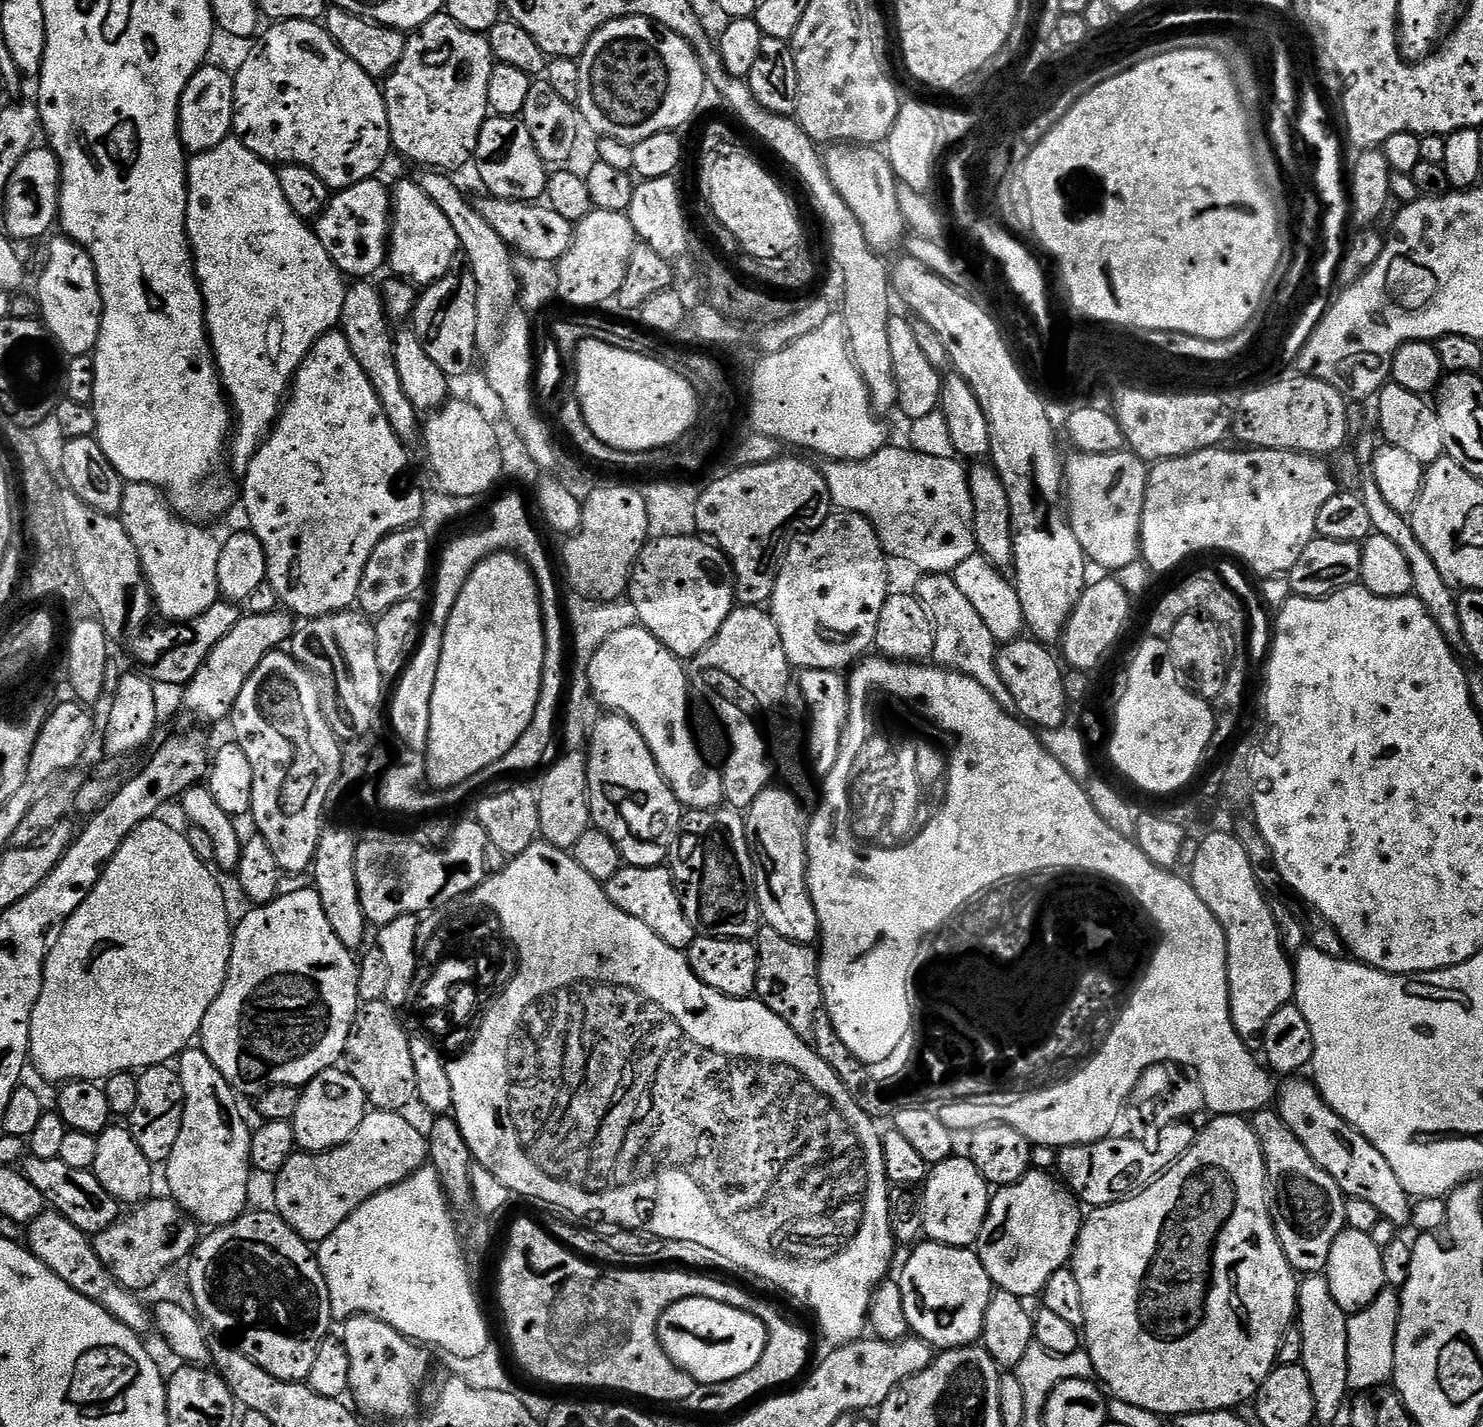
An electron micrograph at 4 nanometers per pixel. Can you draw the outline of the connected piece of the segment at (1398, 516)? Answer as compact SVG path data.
M1375 431L1372 432L1362 433L1356 442L1354 450L1359 468L1358 476L1360 478L1358 494L1363 498L1363 506L1369 511L1372 529L1377 535L1386 537L1394 542L1402 554L1405 555L1406 560L1410 563L1413 595L1417 600L1422 602L1424 609L1434 619L1439 632L1446 638L1447 644L1450 645L1452 650L1458 654L1465 653L1467 651L1467 644L1461 632L1461 620L1458 618L1457 599L1453 589L1442 578L1437 566L1434 565L1433 559L1430 558L1422 544L1418 542L1417 536L1414 534L1412 525L1407 520L1407 517L1389 506L1389 503L1382 497L1381 490L1378 489L1378 482L1374 478L1374 468L1372 467L1374 454L1378 447L1378 436Z

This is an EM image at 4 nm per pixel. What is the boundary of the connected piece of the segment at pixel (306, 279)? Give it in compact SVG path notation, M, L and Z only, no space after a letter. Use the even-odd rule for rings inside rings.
M229 138L218 142L214 150L195 153L188 162L188 205L186 206L186 226L188 240L192 243L192 258L196 265L196 279L200 281L200 293L204 299L204 327L208 340L212 343L212 354L216 358L216 369L220 371L223 391L226 393L230 407L234 413L234 435L230 440L230 456L237 470L247 468L254 454L260 449L260 443L268 437L276 419L280 417L280 409L289 395L292 378L299 370L306 354L314 346L318 338L325 332L333 331L342 318L343 300L346 291L346 277L337 270L330 254L326 254L326 246L316 237L315 231L299 216L290 210L290 202L286 202L286 194L282 194L282 186L278 186L277 169L268 161L258 158L241 140Z

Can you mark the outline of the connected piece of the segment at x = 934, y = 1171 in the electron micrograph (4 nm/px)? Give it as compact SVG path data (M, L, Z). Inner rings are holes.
M953 1154L949 1160L931 1165L928 1178L922 1185L922 1199L924 1236L931 1243L972 1248L983 1237L984 1223L988 1217L990 1185L967 1155Z

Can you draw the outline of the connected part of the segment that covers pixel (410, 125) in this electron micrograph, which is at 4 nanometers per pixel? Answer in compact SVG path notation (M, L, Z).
M447 14L430 18L415 29L406 39L402 62L382 84L393 149L421 164L419 167L424 170L452 170L448 168L460 168L467 160L469 163L476 155L480 128L490 116L488 87L493 67L487 35L458 26Z

